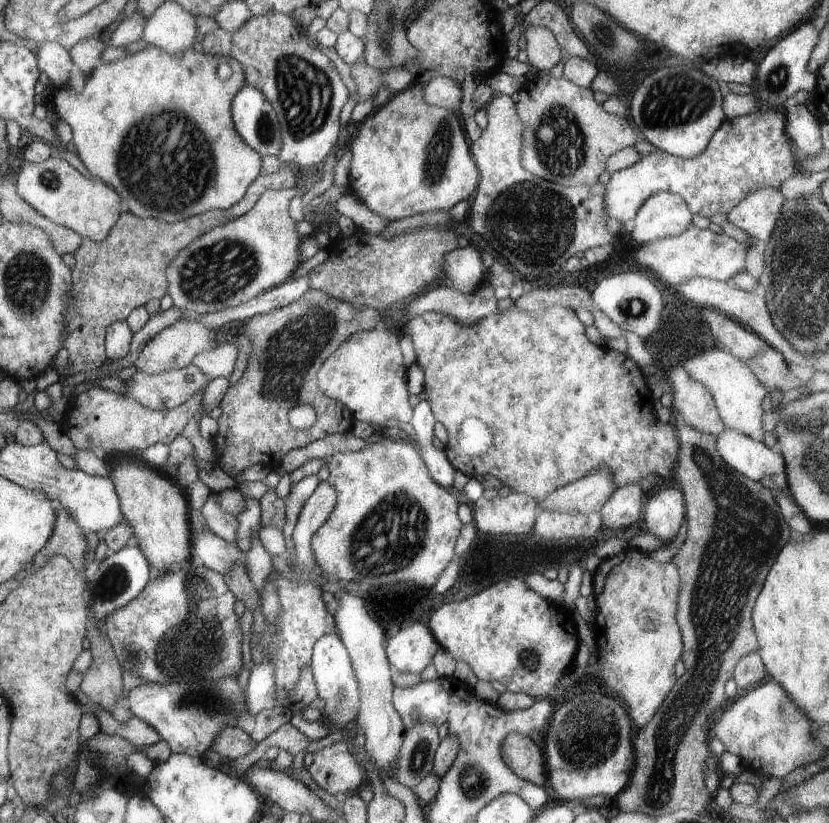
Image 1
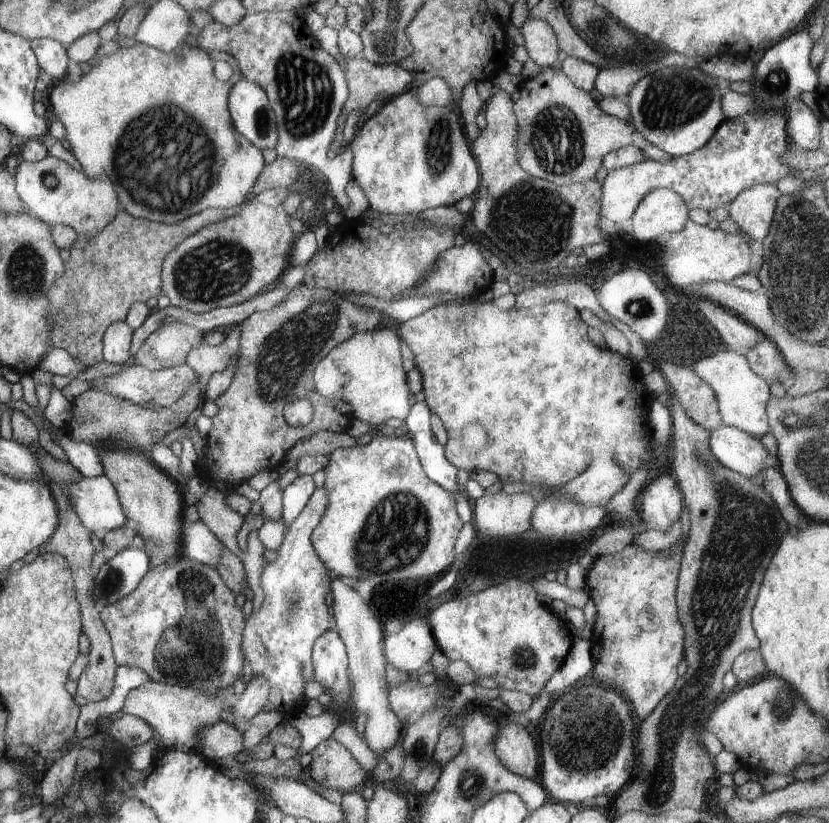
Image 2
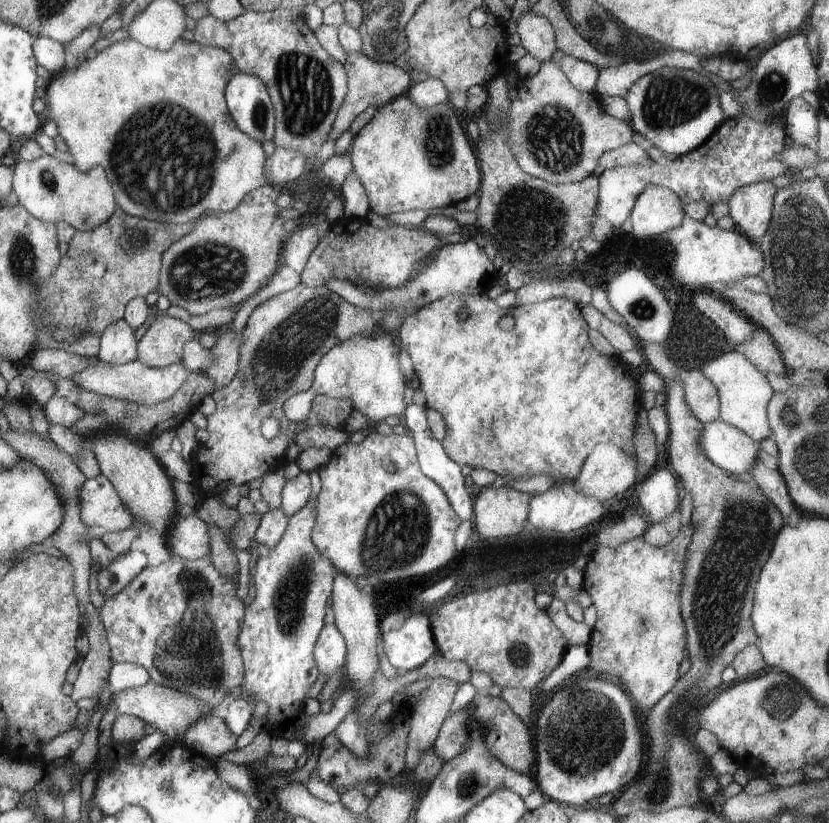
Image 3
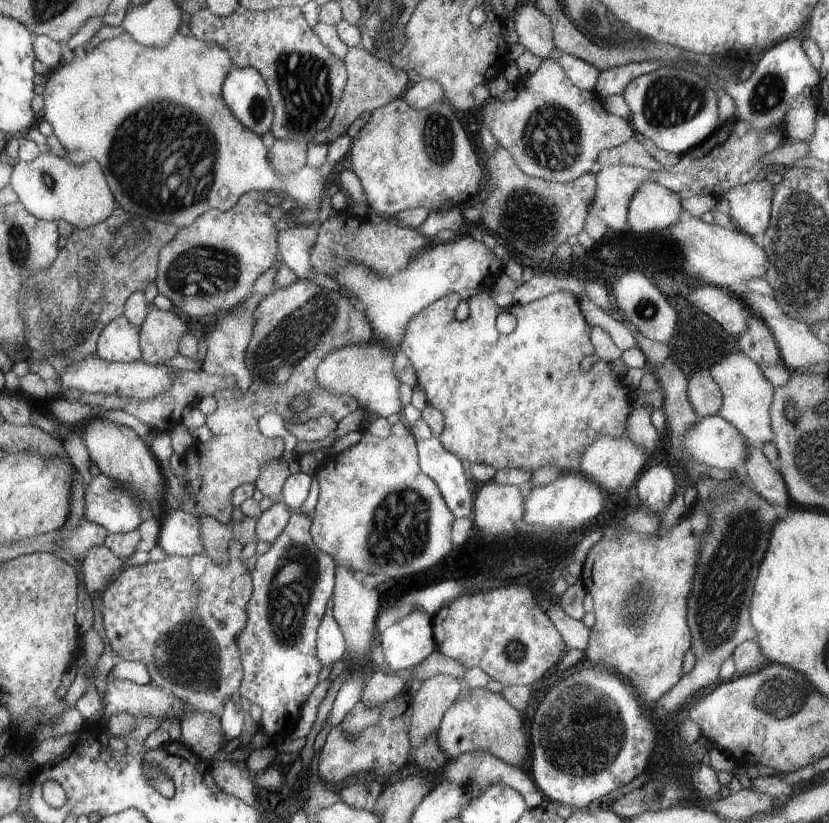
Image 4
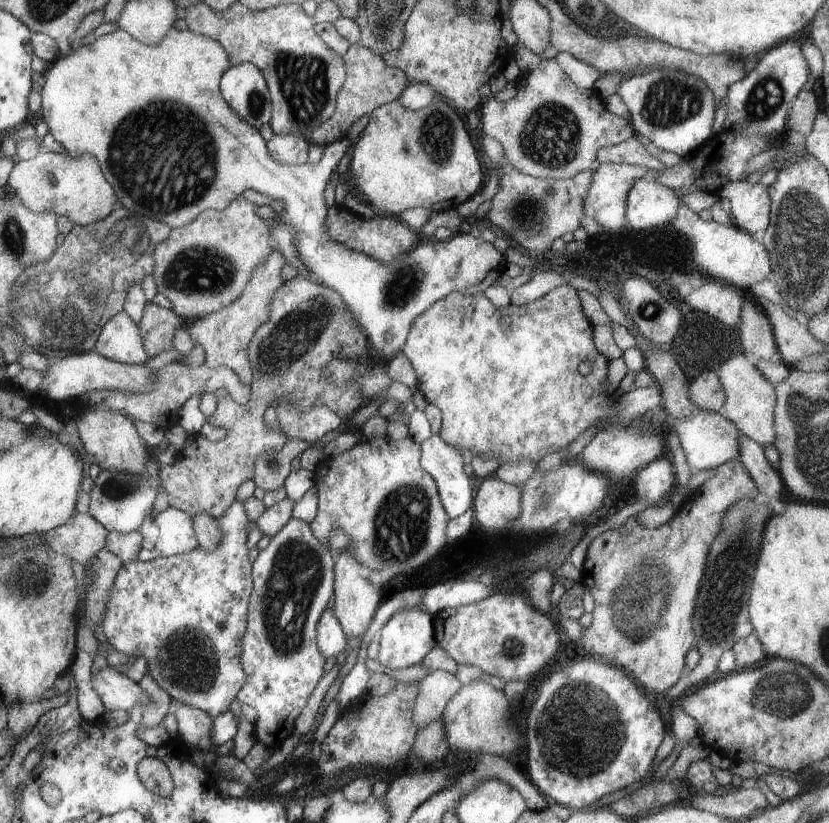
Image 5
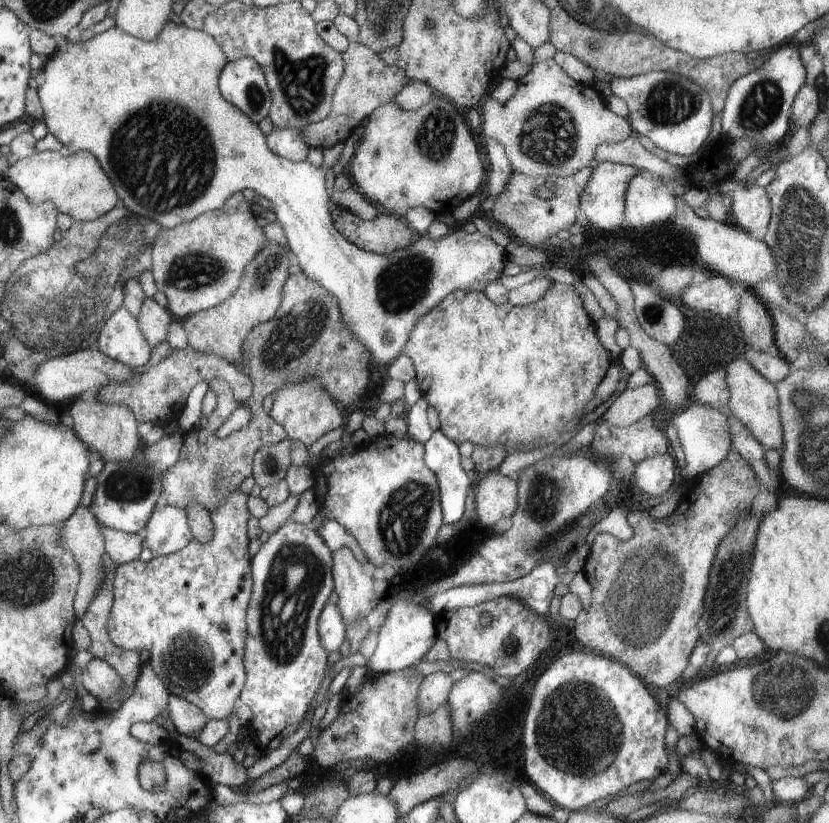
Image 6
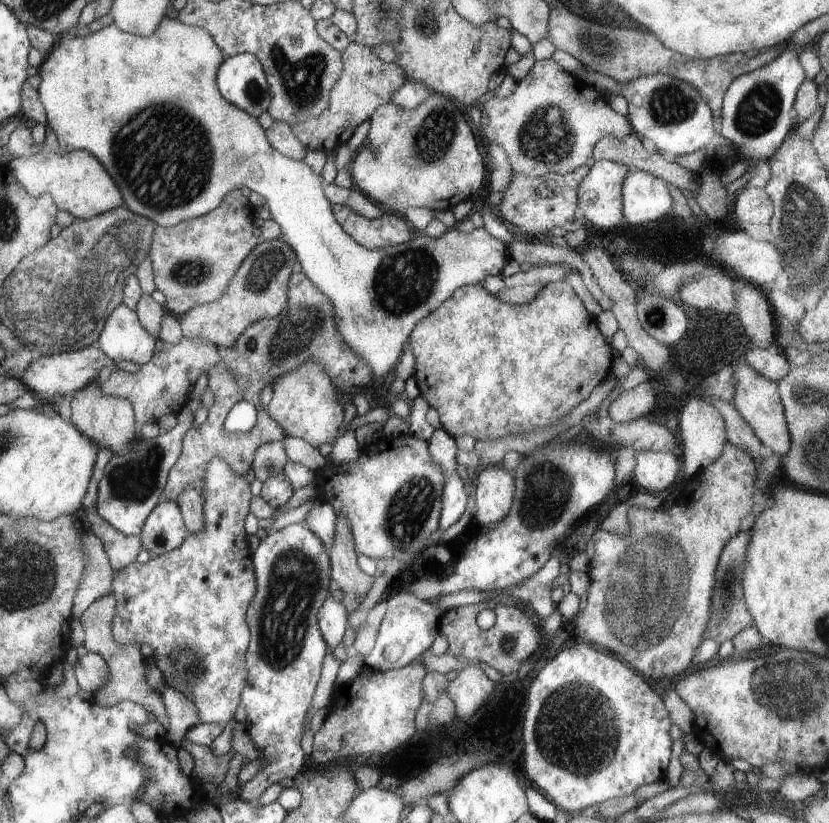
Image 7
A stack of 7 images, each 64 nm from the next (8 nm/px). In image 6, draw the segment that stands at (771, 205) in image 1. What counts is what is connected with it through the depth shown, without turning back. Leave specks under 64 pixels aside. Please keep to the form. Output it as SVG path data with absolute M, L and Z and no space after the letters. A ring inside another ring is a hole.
M729 178L717 184L717 192L731 198L731 224L739 226L741 230L769 226L767 222L771 220L771 200L765 188L745 186L745 182Z

